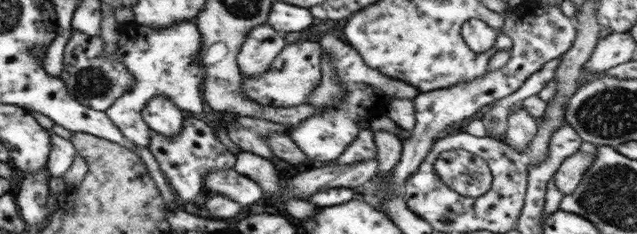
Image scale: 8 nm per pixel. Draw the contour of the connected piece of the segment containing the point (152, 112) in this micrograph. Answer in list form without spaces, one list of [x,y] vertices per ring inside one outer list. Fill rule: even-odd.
[[[161,95],[149,101],[141,114],[143,122],[147,124],[151,132],[176,137],[183,129],[183,118],[186,113],[177,109],[167,96]]]

